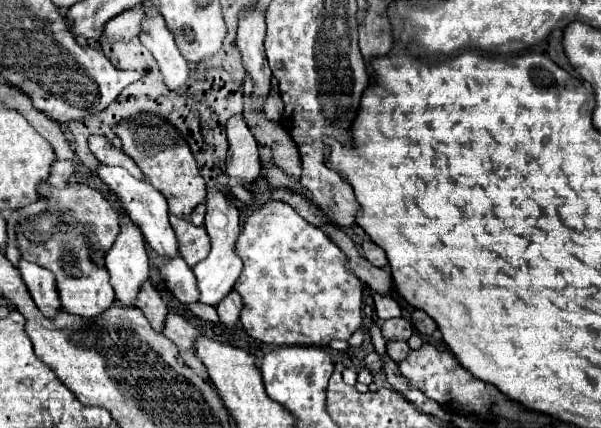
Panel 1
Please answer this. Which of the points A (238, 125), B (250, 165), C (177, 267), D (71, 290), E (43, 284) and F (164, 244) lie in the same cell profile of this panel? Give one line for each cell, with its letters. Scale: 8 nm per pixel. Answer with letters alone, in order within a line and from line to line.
A B
C
D
E
F

